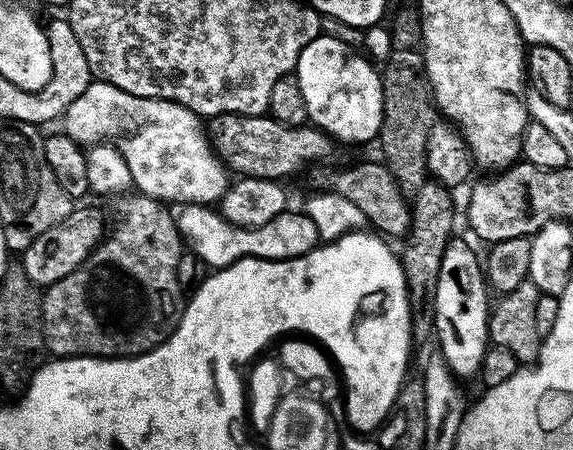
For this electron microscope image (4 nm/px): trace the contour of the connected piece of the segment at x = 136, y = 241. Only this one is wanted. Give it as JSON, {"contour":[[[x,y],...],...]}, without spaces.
{"contour":[[[141,194],[119,195],[113,204],[118,221],[112,224],[102,243],[79,268],[72,270],[72,274],[45,289],[42,297],[42,333],[46,339],[46,351],[51,357],[142,356],[153,348],[159,348],[182,320],[184,293],[178,281],[178,263],[184,251],[184,241],[178,233],[175,213],[163,201]]]}

